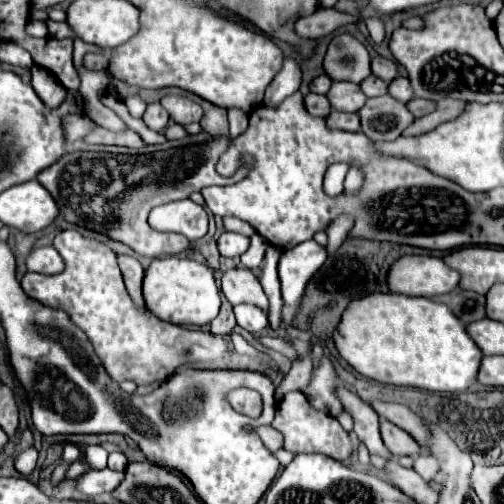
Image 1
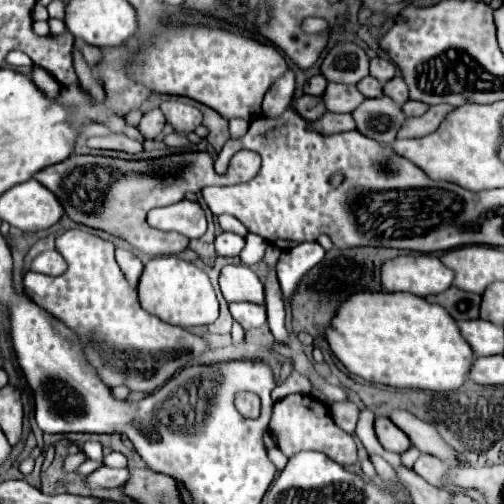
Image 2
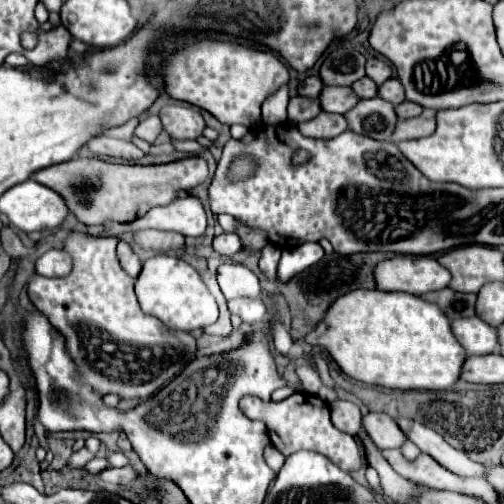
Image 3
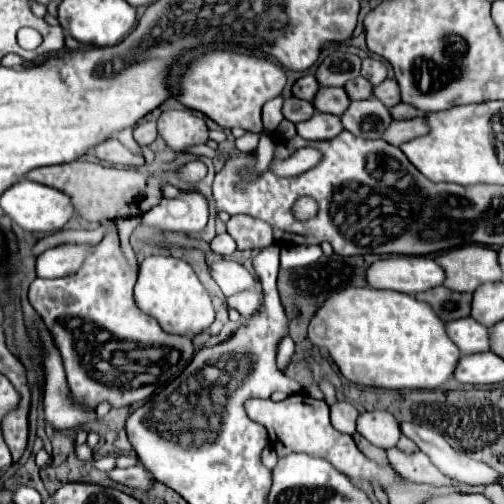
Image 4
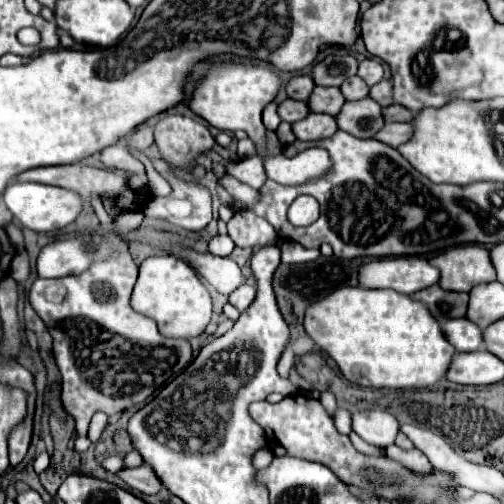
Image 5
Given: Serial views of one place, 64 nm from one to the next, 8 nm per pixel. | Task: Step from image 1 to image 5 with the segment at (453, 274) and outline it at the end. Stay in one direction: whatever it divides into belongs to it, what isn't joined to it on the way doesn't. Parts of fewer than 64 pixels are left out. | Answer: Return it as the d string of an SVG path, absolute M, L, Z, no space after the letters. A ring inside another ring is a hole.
M398 256L372 260L360 268L362 288L390 288L400 294L414 294L434 286L440 272L422 256Z

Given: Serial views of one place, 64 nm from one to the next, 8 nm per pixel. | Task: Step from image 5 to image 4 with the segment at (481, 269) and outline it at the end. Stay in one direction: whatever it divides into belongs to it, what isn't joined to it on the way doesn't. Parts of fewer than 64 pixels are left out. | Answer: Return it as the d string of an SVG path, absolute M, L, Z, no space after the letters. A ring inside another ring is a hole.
M468 244L454 248L436 258L436 264L444 268L444 286L454 292L474 292L484 282L500 280L500 266L496 250L480 244Z

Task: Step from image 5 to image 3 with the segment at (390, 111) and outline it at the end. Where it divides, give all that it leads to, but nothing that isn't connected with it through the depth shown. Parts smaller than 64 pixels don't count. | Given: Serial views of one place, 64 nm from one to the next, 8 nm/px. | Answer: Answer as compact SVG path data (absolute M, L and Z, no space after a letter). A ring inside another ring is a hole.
M406 100L406 102L402 102L402 104L396 106L396 114L398 114L400 118L414 118L414 116L420 116L420 114L422 114L422 108L420 108L418 104Z

